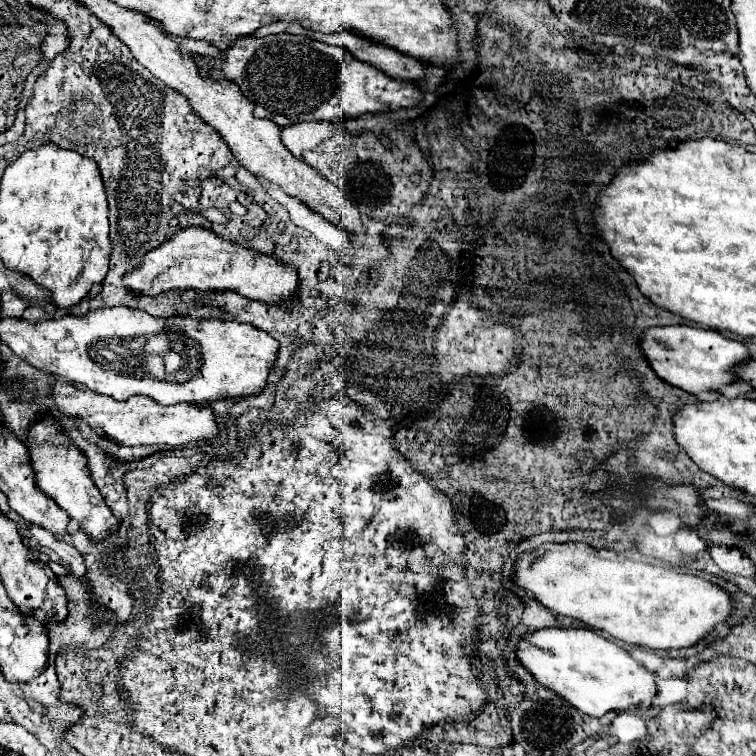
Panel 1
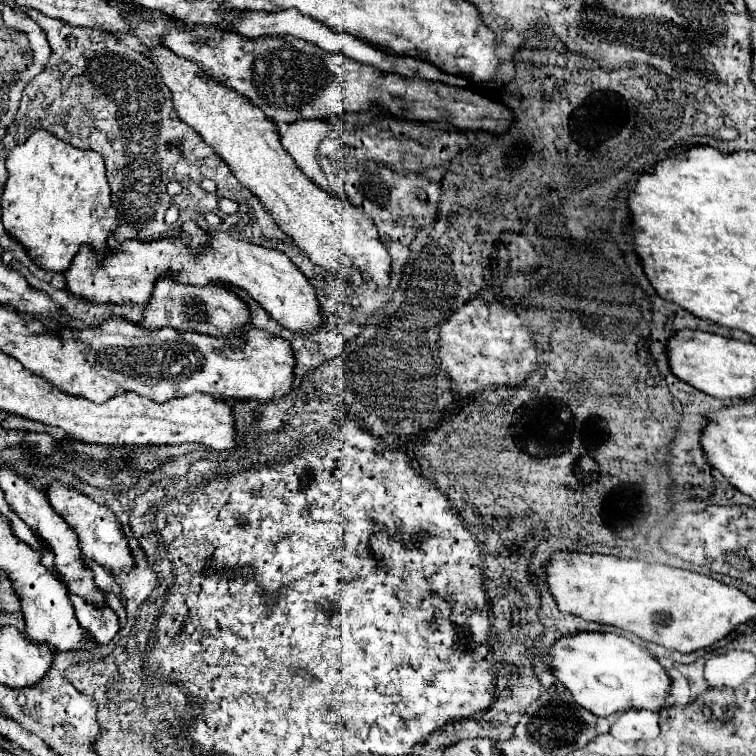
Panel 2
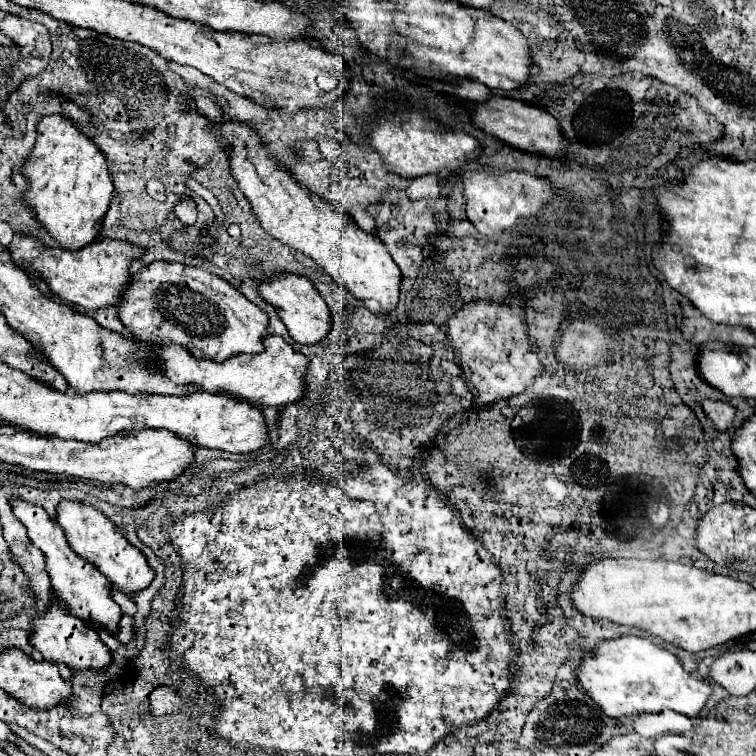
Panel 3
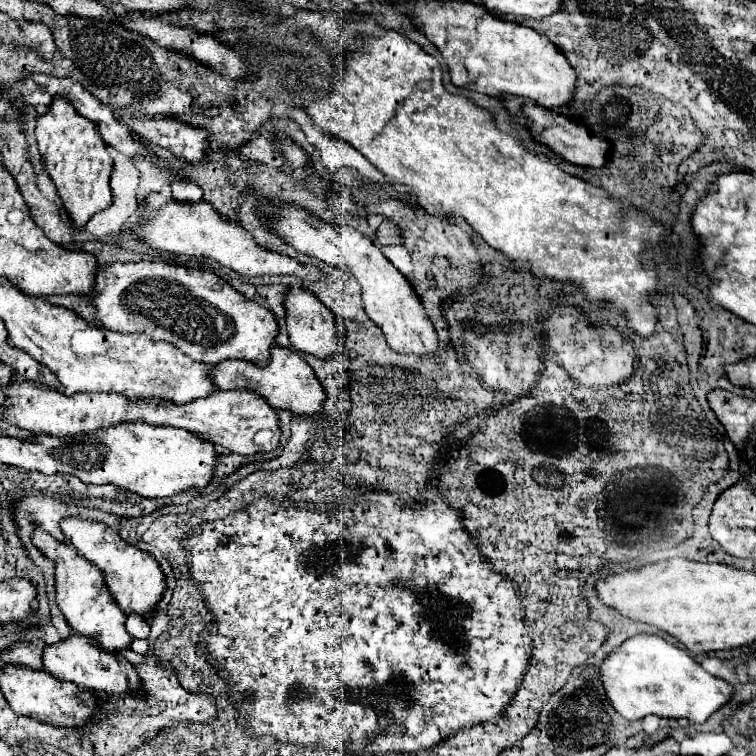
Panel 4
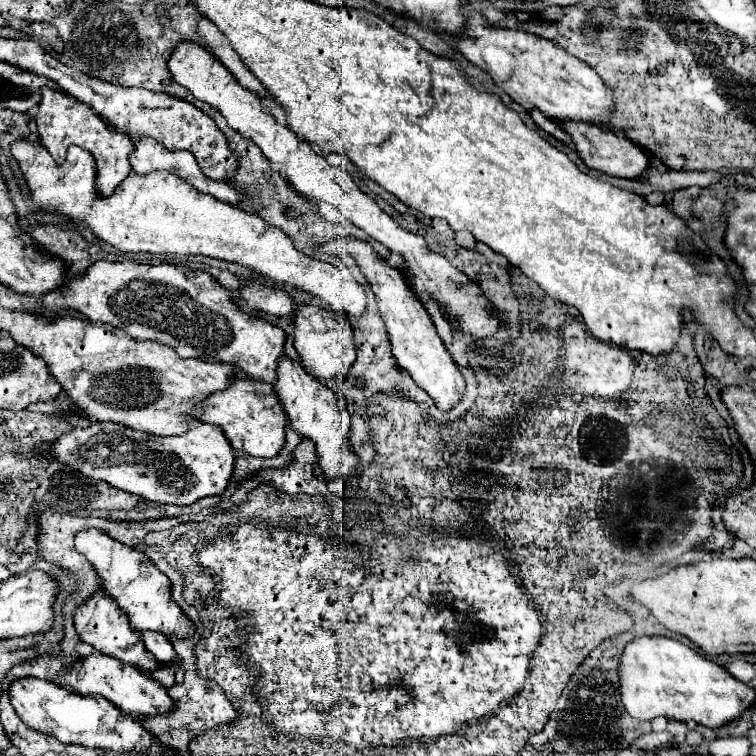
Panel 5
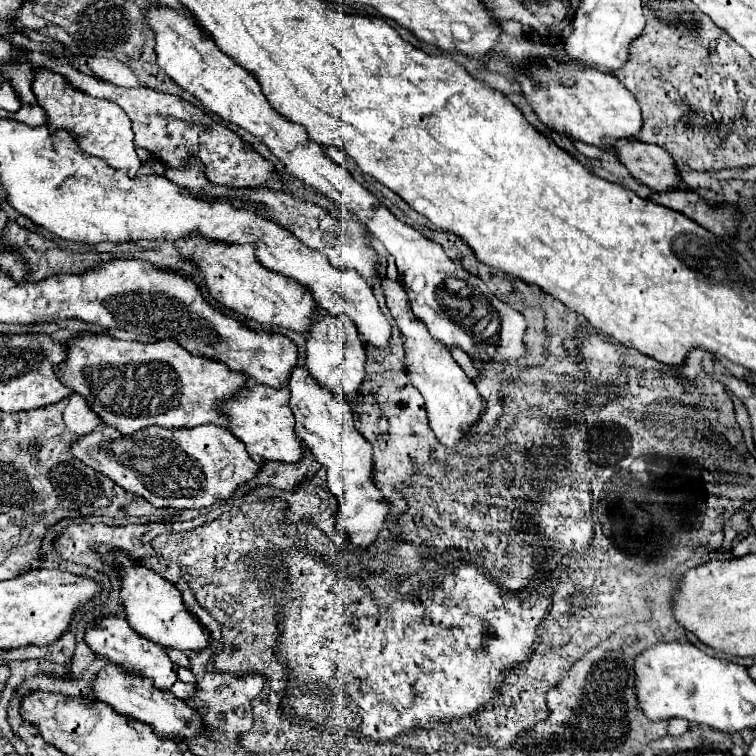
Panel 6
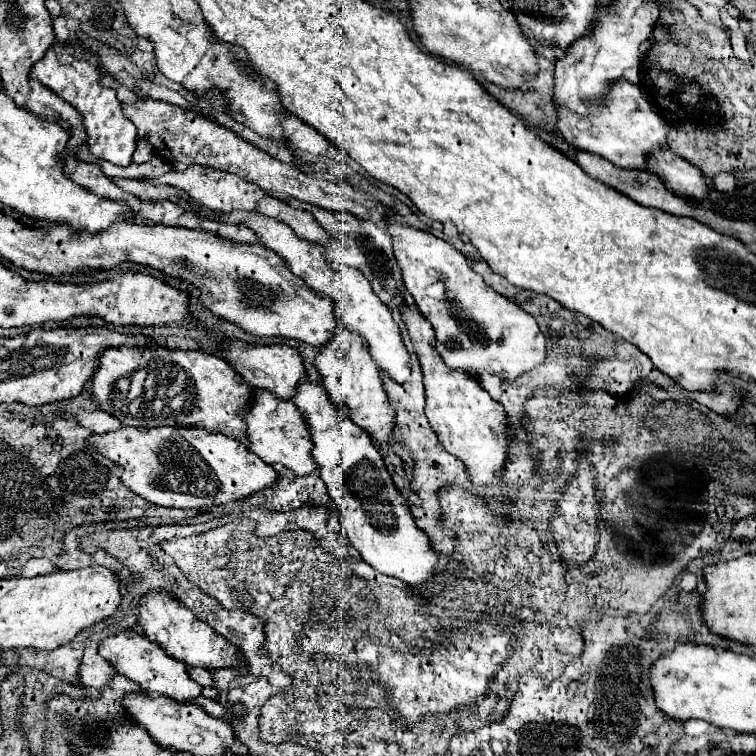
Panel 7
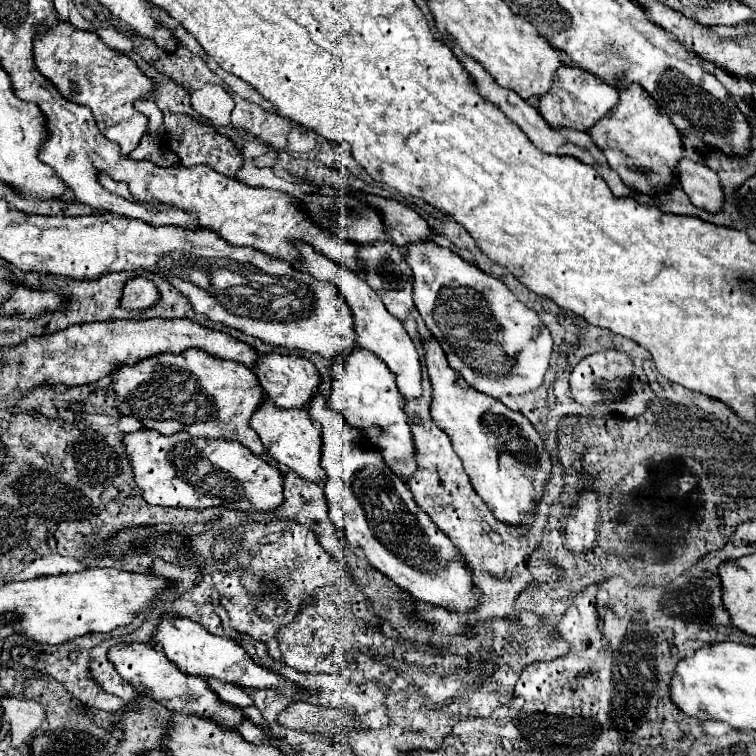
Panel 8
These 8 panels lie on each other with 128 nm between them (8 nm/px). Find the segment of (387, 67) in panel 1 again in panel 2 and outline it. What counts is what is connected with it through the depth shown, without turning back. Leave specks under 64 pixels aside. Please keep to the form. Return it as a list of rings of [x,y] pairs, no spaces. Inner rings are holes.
[[[282,10],[282,12],[246,12],[244,16],[236,18],[236,16],[228,16],[228,20],[234,24],[234,32],[242,34],[244,38],[260,38],[260,36],[296,36],[302,40],[308,40],[316,46],[320,46],[326,52],[344,52],[346,56],[370,64],[374,68],[380,68],[380,72],[394,72],[400,76],[418,76],[424,80],[432,80],[432,82],[444,82],[444,84],[452,84],[452,86],[468,86],[468,80],[440,72],[436,66],[432,64],[424,64],[424,60],[412,60],[412,56],[392,56],[388,52],[380,52],[380,48],[372,48],[372,44],[364,44],[364,40],[356,40],[356,36],[348,36],[348,32],[336,32],[316,20],[312,20],[310,16],[300,14],[298,10]]]

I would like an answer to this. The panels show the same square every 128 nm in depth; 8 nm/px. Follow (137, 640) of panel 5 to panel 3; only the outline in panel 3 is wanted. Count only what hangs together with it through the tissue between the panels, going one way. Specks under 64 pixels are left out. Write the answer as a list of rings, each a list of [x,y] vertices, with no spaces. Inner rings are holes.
[[[12,496],[10,504],[12,504],[14,516],[26,526],[28,536],[34,542],[34,546],[38,546],[46,556],[46,570],[48,570],[50,580],[52,580],[54,596],[60,598],[68,606],[70,614],[82,618],[86,624],[116,632],[118,622],[122,618],[122,610],[110,598],[108,580],[104,580],[104,576],[98,572],[98,568],[94,564],[88,564],[84,558],[80,558],[76,552],[72,552],[64,530],[44,512],[44,508],[36,506],[36,504],[30,504],[30,502],[26,502],[18,496]]]

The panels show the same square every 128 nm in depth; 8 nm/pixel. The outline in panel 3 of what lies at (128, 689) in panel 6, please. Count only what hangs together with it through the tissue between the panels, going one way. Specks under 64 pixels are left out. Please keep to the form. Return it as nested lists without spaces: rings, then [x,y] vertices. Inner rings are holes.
[[[52,598],[52,604],[32,622],[30,630],[30,644],[42,652],[44,660],[54,664],[66,664],[72,670],[102,670],[112,662],[110,650],[102,640],[98,638],[98,632],[94,628],[88,628],[84,620],[72,616],[68,608],[64,608],[64,602],[58,598]]]

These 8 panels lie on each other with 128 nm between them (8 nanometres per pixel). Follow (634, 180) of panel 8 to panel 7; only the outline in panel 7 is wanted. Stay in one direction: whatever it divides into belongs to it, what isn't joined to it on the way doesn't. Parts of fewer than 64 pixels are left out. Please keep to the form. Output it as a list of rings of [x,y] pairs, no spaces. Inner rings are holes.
[[[626,78],[616,80],[612,84],[612,92],[608,92],[608,100],[600,100],[600,104],[588,104],[588,116],[576,116],[568,112],[568,108],[560,108],[558,112],[558,130],[564,140],[580,150],[598,154],[622,168],[646,168],[648,156],[654,150],[666,148],[666,132],[668,126],[660,118],[660,114],[650,108],[652,104],[642,96],[636,84],[626,82]]]

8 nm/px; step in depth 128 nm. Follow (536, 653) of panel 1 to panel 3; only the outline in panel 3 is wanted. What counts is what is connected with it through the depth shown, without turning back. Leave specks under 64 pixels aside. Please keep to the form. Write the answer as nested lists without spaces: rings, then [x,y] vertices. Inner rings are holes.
[[[632,634],[602,640],[598,646],[594,646],[590,654],[582,656],[576,678],[582,692],[586,692],[586,696],[592,698],[592,702],[598,704],[610,718],[642,712],[658,714],[666,708],[686,714],[688,718],[696,718],[712,694],[710,684],[686,672],[674,654],[656,646],[648,638]]]

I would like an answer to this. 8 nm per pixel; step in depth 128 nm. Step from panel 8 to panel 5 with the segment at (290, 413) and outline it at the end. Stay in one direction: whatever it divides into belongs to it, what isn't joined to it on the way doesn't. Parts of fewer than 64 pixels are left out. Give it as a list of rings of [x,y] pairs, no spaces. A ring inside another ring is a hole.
[[[254,378],[236,380],[228,386],[228,390],[208,396],[200,404],[196,404],[192,416],[204,424],[216,424],[224,432],[226,440],[232,444],[234,450],[250,456],[272,458],[284,446],[284,428],[288,424],[288,416],[276,400],[272,384]]]

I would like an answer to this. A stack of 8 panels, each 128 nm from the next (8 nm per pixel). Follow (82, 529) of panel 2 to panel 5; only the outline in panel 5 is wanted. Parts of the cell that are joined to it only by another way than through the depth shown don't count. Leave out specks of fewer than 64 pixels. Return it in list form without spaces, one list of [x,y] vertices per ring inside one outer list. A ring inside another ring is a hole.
[[[96,528],[76,532],[74,544],[76,544],[76,550],[88,558],[88,562],[94,566],[94,570],[102,578],[104,592],[112,596],[118,602],[118,606],[128,614],[130,626],[134,630],[154,630],[164,636],[194,634],[194,624],[186,620],[186,616],[180,612],[178,604],[170,596],[168,576],[160,572],[144,552],[138,552],[126,544],[120,544],[110,536],[106,536],[106,532]]]

